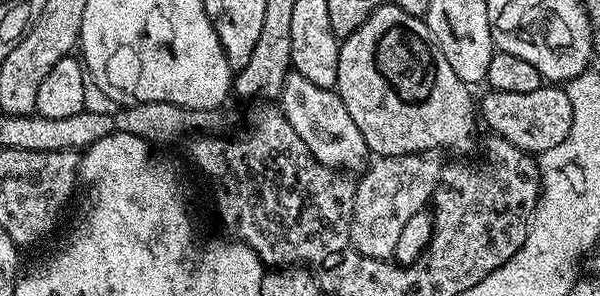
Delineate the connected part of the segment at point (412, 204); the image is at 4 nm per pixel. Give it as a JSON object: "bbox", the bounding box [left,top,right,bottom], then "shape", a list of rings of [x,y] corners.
{"bbox":[348,152,441,261],"shape":[[[439,152],[411,153],[397,157],[376,157],[359,174],[360,182],[354,185],[350,197],[352,224],[348,226],[352,236],[351,248],[370,259],[387,261],[395,255],[401,230],[412,215],[426,209],[436,186],[441,184]]]}

